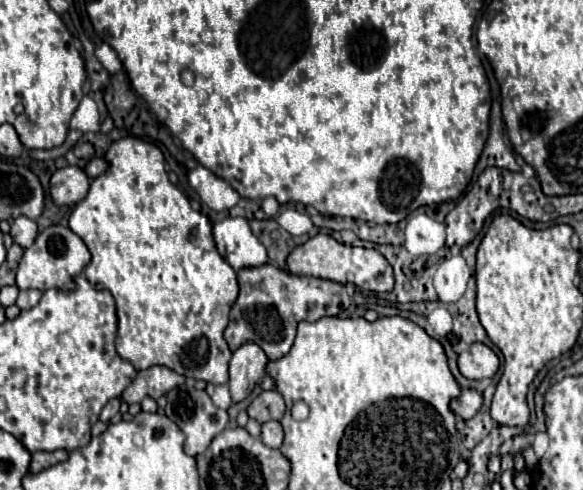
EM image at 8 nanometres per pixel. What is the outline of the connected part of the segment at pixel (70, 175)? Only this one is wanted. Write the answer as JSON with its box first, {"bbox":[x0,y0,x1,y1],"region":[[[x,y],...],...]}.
{"bbox":[49,167,89,207],"region":[[[63,167],[53,173],[49,193],[57,207],[79,203],[89,191],[89,177],[79,167]]]}

